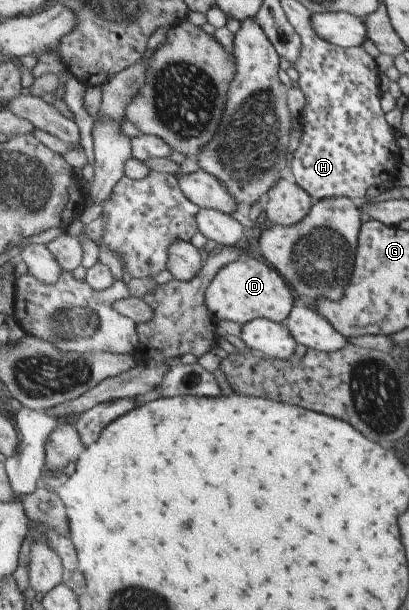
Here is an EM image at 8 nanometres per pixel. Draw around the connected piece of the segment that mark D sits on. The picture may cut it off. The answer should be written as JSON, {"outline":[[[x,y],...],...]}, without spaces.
{"outline":[[[245,257],[222,268],[205,293],[205,304],[214,319],[244,326],[262,318],[284,322],[293,313],[295,298],[292,288],[274,268],[269,268],[267,262]]]}

